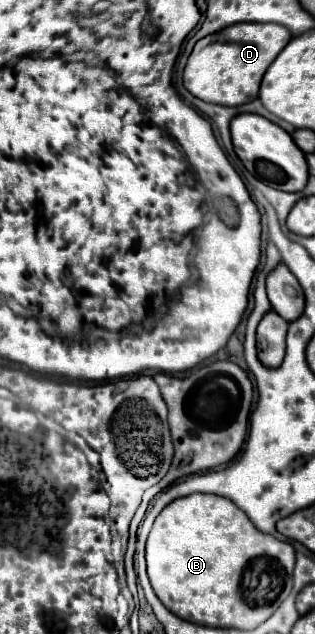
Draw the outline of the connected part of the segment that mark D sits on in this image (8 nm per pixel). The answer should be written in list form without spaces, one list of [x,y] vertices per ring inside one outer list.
[[[239,23],[199,39],[189,55],[183,85],[205,103],[243,105],[257,99],[261,79],[273,59],[291,41],[291,33],[277,23]]]

